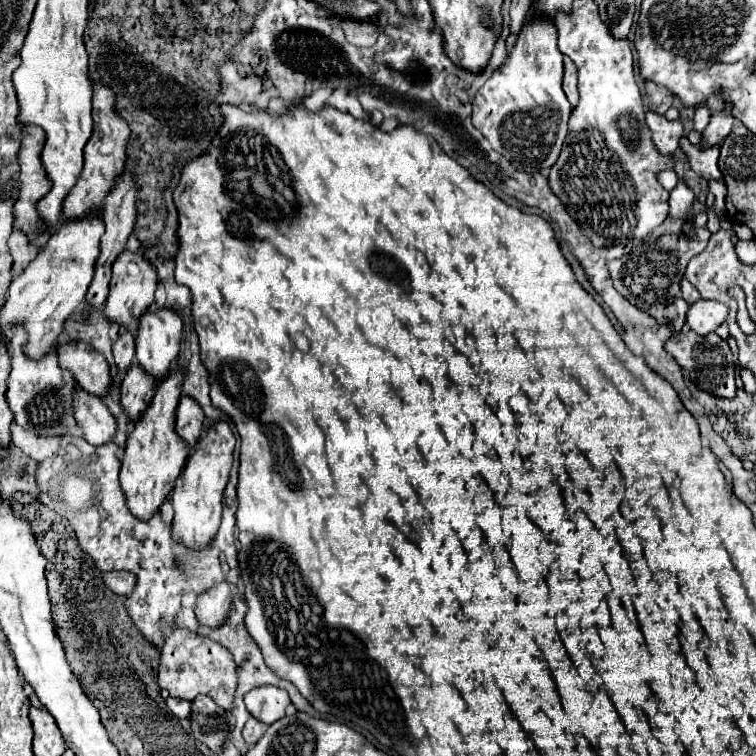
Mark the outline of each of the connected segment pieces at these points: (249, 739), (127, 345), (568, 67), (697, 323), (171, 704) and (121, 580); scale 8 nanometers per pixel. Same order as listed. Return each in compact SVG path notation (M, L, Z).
M251 717L251 719L247 721L245 729L243 729L243 739L245 739L245 743L255 745L255 743L261 739L261 735L265 733L265 729L267 729L265 723L261 723L259 719L253 719L253 717Z
M123 331L117 341L113 343L113 357L115 357L115 363L121 371L125 371L133 359L135 359L135 339L131 335L131 331Z
M565 55L563 57L565 63L565 77L563 77L563 91L569 99L569 103L575 107L579 101L579 93L577 93L577 67L575 63L571 63L571 59Z
M699 299L687 311L687 325L699 335L707 335L725 321L727 313L729 313L729 307L723 303Z
M169 697L169 699L167 699L167 707L169 707L171 713L177 715L177 717L189 717L189 713L191 713L191 703L185 701L185 699Z
M111 571L105 573L105 585L117 595L129 595L129 591L133 591L133 585L137 585L137 577L129 571Z

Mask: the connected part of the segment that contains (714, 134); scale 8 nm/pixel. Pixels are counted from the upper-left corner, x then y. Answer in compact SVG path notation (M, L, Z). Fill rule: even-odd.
M725 107L717 113L713 113L711 117L711 123L707 125L703 137L707 141L707 147L713 147L717 143L721 143L729 133L731 133L731 127L733 127L733 107Z

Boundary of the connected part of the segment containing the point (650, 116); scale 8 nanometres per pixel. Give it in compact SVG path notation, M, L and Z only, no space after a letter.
M647 111L647 125L653 131L653 143L659 153L669 155L679 147L679 139L683 137L683 123L679 119L669 121L665 115Z

